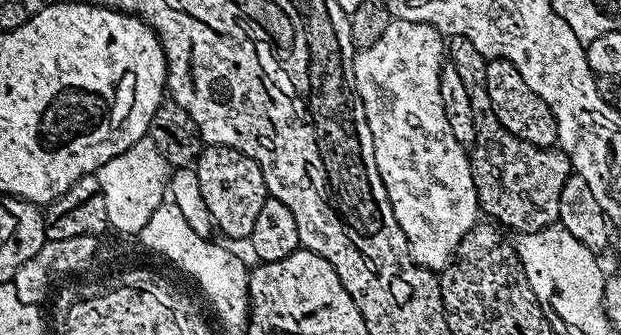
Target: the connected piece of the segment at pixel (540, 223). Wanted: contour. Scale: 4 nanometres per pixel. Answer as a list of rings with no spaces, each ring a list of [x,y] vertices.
[[[448,38],[447,59],[455,63],[455,72],[459,74],[459,79],[467,90],[467,96],[471,99],[471,115],[475,118],[475,143],[472,149],[468,150],[468,155],[480,212],[484,216],[486,213],[489,216],[486,218],[492,219],[498,226],[509,231],[514,229],[514,234],[517,235],[534,233],[554,224],[559,215],[559,195],[563,191],[563,183],[567,183],[567,179],[573,173],[573,164],[569,161],[569,156],[560,147],[551,149],[535,147],[511,135],[511,131],[507,131],[503,123],[499,123],[491,107],[491,99],[487,99],[487,67],[485,66],[487,58],[468,39]]]

